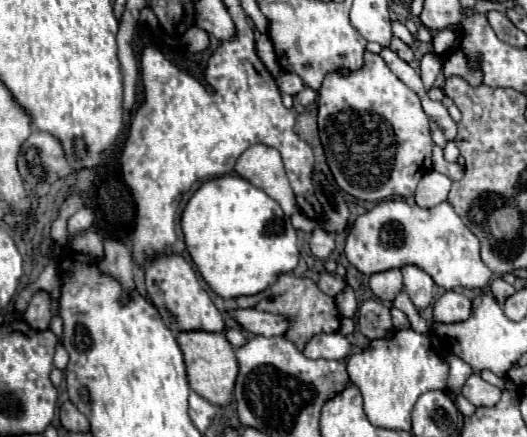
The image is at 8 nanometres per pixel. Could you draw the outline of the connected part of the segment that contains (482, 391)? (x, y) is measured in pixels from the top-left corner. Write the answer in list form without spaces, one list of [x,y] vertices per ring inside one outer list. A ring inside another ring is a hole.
[[[472,375],[472,377],[466,379],[462,395],[470,403],[474,403],[476,407],[492,407],[492,405],[496,405],[500,401],[502,389],[486,383],[480,375]]]

